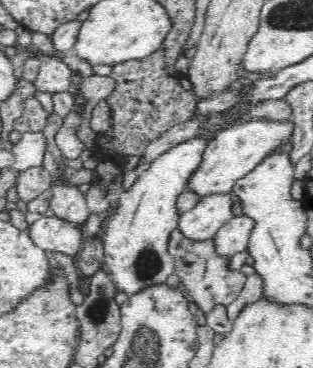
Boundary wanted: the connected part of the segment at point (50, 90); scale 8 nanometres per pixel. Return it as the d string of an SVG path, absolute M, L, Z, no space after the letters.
M43 56L37 72L37 80L33 82L35 92L39 94L57 94L67 92L71 81L71 68L63 64L61 58Z

